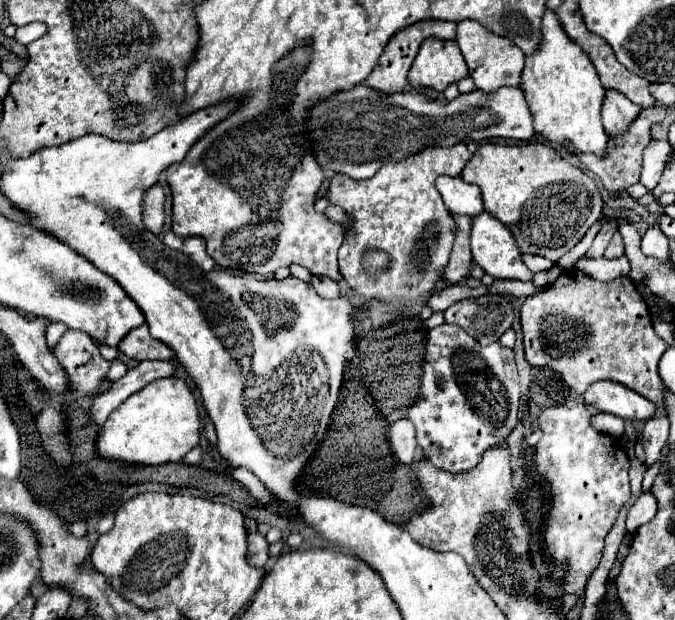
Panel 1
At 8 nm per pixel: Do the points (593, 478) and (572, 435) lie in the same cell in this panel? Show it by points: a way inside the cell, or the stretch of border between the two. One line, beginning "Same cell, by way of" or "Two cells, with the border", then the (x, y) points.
Same cell, by way of (586, 448)

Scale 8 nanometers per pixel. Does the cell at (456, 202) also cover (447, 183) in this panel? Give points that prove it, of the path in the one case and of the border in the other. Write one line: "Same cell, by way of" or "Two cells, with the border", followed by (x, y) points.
Same cell, by way of (448, 194)

